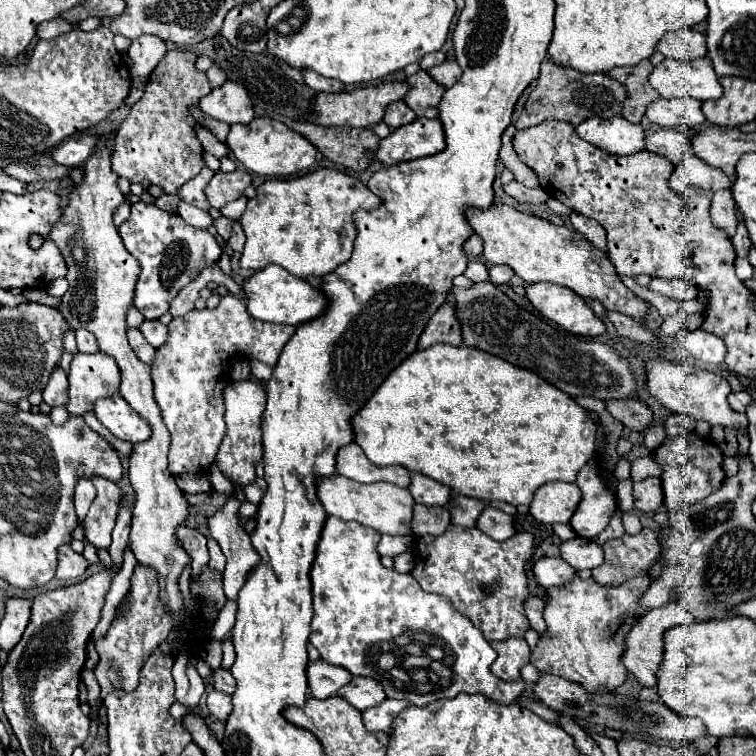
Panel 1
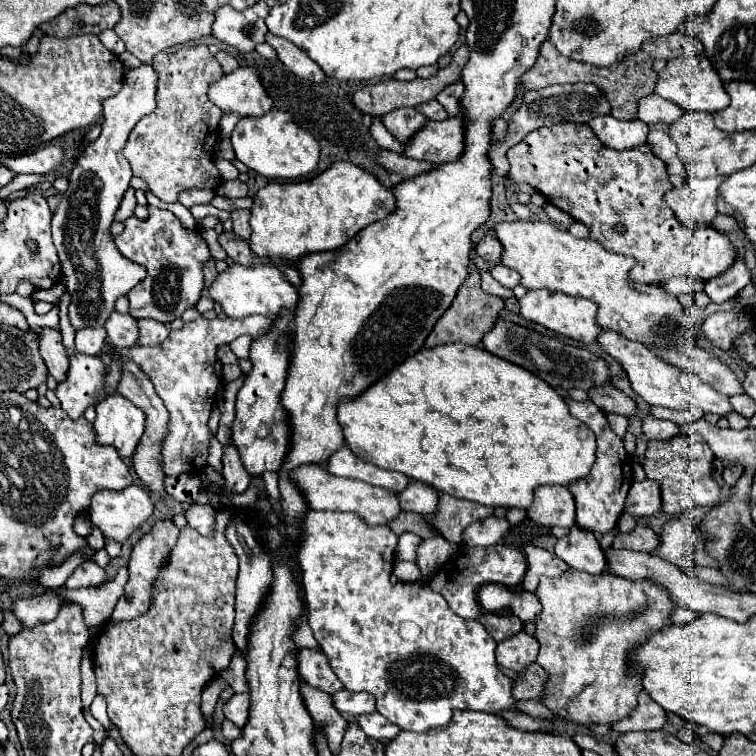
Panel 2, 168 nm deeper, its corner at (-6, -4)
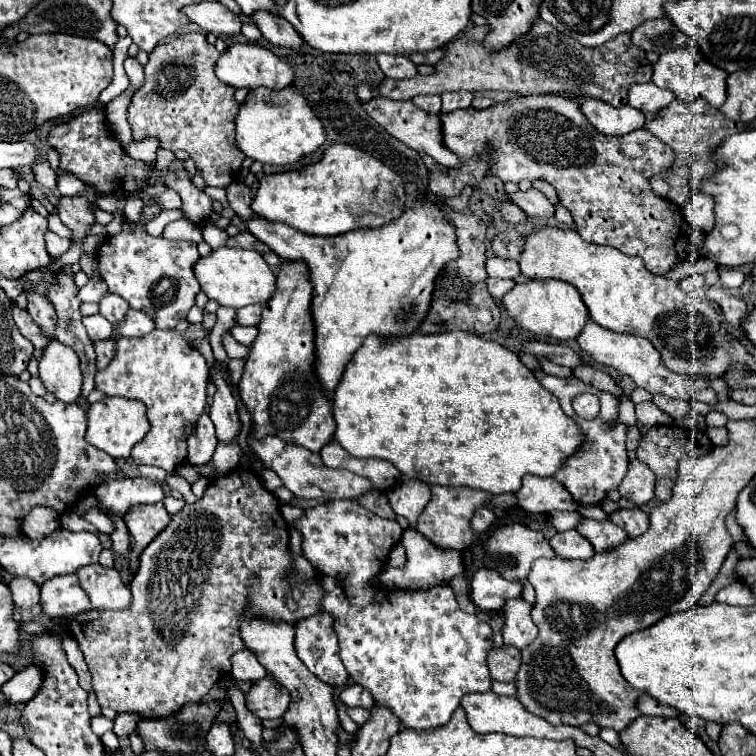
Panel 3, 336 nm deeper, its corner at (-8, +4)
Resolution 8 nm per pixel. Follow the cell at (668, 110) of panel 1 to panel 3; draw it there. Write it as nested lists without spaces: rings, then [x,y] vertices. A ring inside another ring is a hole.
[[[648,82],[648,84],[634,84],[630,86],[628,92],[628,104],[642,110],[642,112],[660,112],[662,108],[666,108],[676,96],[670,90],[662,90],[656,84]]]

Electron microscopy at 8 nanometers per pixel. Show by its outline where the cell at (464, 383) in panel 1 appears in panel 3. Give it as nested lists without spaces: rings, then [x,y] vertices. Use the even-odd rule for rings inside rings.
[[[462,330],[460,332],[442,332],[442,334],[416,332],[416,334],[410,334],[410,338],[398,338],[398,342],[386,342],[386,346],[382,346],[382,342],[378,342],[378,338],[366,338],[366,342],[358,350],[358,354],[354,354],[354,358],[346,364],[346,370],[334,390],[332,414],[336,420],[334,438],[336,438],[336,442],[340,442],[340,446],[346,452],[350,452],[350,456],[388,460],[404,476],[422,480],[430,486],[434,486],[434,484],[470,486],[470,488],[478,488],[478,490],[484,490],[490,494],[516,492],[522,486],[522,476],[526,476],[526,474],[536,474],[542,478],[552,476],[564,464],[564,460],[568,456],[572,456],[574,450],[580,448],[582,436],[584,436],[582,430],[576,426],[576,422],[562,412],[558,398],[554,394],[550,394],[546,388],[542,388],[542,384],[536,380],[532,370],[528,370],[514,352],[510,352],[508,348],[504,348],[492,340],[484,340],[480,336],[474,336],[474,334],[462,332]]]

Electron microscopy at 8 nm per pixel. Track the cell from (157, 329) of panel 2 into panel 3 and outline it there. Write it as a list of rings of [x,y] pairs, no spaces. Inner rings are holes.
[[[130,308],[126,312],[126,318],[116,326],[116,334],[126,336],[126,338],[144,336],[144,334],[148,334],[152,330],[154,330],[154,322],[144,312],[138,312],[134,308]]]

